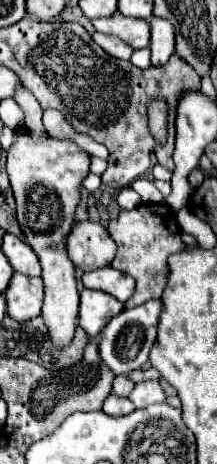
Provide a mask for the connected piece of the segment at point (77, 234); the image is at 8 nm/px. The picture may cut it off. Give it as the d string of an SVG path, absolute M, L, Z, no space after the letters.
M76 222L70 238L66 238L66 248L70 260L84 272L108 266L116 254L116 242L96 222Z

